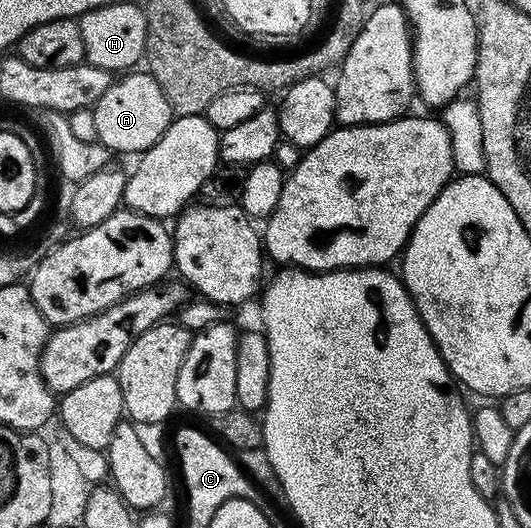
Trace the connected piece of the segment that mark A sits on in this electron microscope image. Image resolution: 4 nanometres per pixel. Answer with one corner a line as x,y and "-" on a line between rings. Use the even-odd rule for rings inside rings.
126,72
115,77
108,92
104,92
92,108
96,116
98,141
115,155
141,155
142,151
152,148
160,136
164,136
175,117
174,109
168,104
168,96
164,96
158,81
148,72
138,73

